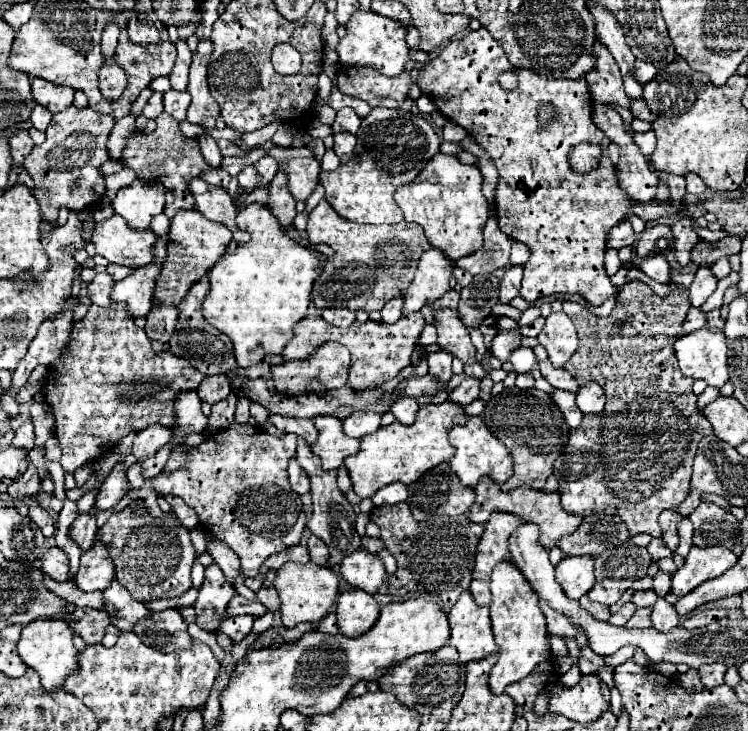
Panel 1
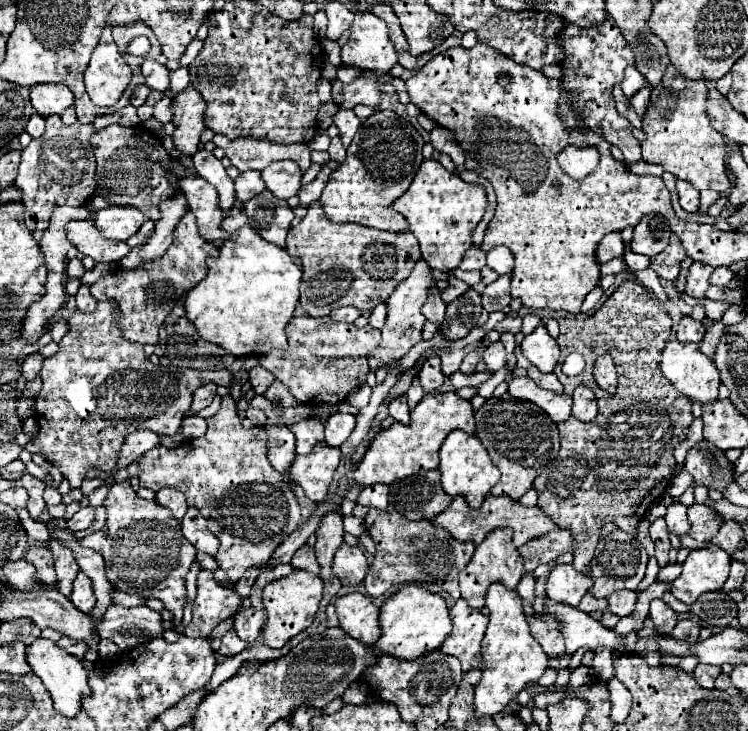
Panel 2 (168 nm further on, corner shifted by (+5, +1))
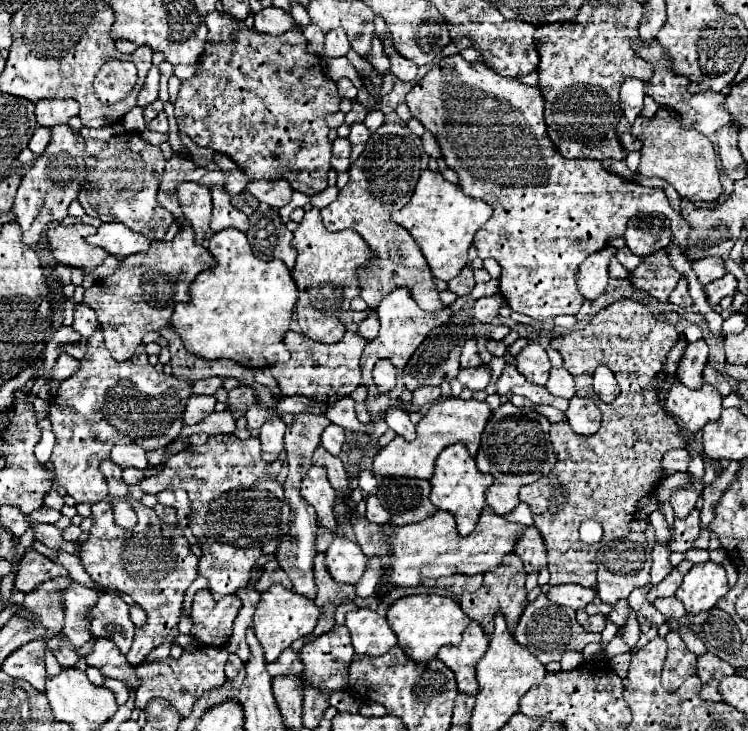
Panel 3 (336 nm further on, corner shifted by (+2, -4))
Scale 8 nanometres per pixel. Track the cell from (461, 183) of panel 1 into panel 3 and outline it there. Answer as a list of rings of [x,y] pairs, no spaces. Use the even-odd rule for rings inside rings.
[[[423,171],[417,181],[411,203],[407,207],[403,207],[401,211],[393,213],[391,221],[405,227],[411,233],[411,237],[423,251],[423,257],[425,257],[433,277],[451,281],[465,267],[467,251],[473,243],[473,237],[475,237],[477,229],[489,221],[491,213],[493,211],[485,201],[467,197],[459,185],[445,181],[441,177],[441,173]]]

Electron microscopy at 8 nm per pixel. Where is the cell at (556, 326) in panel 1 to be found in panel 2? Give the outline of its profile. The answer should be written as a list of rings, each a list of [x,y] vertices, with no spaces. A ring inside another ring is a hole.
[[[540,324],[532,334],[528,334],[522,342],[522,354],[540,370],[540,372],[552,372],[558,358],[560,358],[560,346],[556,338],[552,338],[544,324]]]

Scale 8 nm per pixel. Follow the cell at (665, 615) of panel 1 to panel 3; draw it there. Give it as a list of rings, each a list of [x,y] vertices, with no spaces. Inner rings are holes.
[[[659,597],[653,605],[665,615],[665,619],[681,619],[685,615],[685,607],[677,597]]]

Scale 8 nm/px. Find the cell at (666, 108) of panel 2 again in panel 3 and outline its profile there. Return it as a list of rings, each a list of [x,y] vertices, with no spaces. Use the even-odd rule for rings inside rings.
[[[661,107],[653,119],[637,119],[633,125],[631,125],[631,135],[635,135],[643,147],[641,147],[641,163],[639,163],[639,173],[645,175],[645,177],[659,177],[663,181],[667,181],[669,185],[675,187],[675,191],[689,199],[691,203],[697,203],[697,201],[715,201],[719,197],[719,193],[723,191],[721,187],[721,181],[719,181],[719,167],[717,167],[717,153],[715,153],[715,147],[711,145],[711,141],[701,135],[699,131],[693,131],[693,129],[683,129],[681,127],[681,121],[679,121],[679,115],[667,111],[665,107]]]

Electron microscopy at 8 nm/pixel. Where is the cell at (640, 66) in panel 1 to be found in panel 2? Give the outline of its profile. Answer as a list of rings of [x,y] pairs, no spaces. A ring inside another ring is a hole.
[[[628,66],[628,70],[624,72],[624,80],[622,80],[622,90],[626,98],[632,98],[640,88],[648,86],[648,82],[644,82],[642,74],[636,70],[636,66]]]

